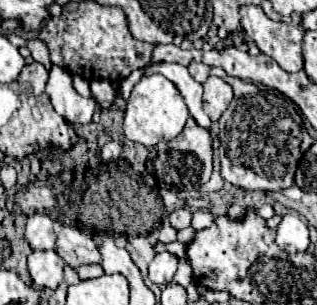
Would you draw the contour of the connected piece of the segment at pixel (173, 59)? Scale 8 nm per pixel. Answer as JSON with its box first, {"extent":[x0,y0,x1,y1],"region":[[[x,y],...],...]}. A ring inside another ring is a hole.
{"extent":[151,45,199,65],"region":[[[156,45],[153,51],[151,63],[168,62],[189,65],[191,61],[199,59],[195,51],[183,51],[177,45]]]}

